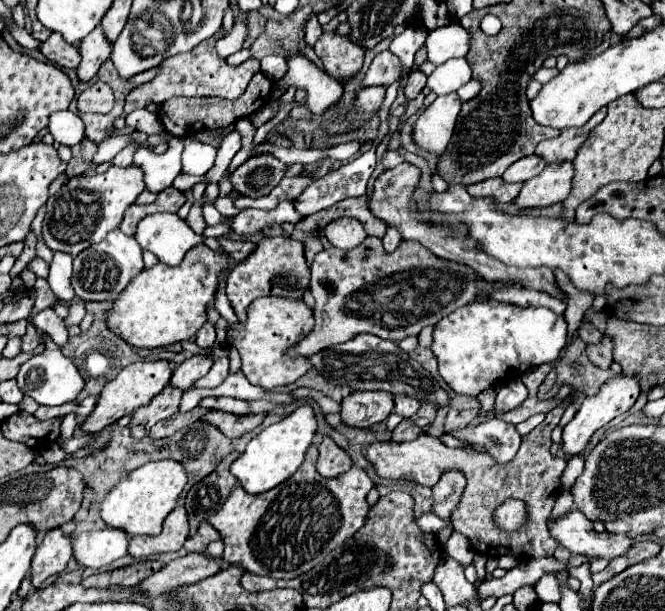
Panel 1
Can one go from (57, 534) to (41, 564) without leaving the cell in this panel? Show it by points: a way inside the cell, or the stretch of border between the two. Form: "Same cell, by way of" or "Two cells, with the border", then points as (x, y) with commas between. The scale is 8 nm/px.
Same cell, by way of (48, 549)

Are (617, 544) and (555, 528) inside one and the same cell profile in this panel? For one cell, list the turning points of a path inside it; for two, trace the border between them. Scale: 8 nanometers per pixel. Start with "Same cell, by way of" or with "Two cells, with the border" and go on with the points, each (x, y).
Same cell, by way of (586, 537)

